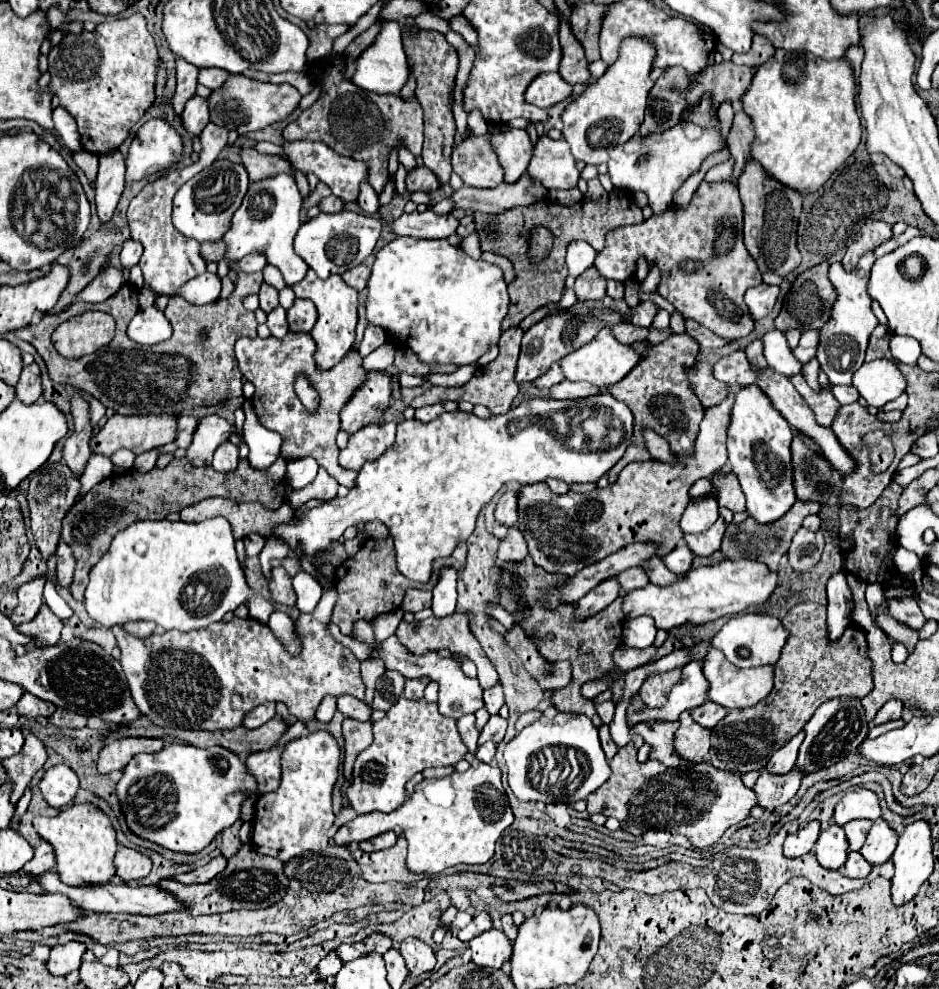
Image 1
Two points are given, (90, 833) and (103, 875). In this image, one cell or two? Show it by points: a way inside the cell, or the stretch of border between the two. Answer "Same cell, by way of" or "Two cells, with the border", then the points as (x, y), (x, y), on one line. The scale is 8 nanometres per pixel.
Same cell, by way of (101, 852)

